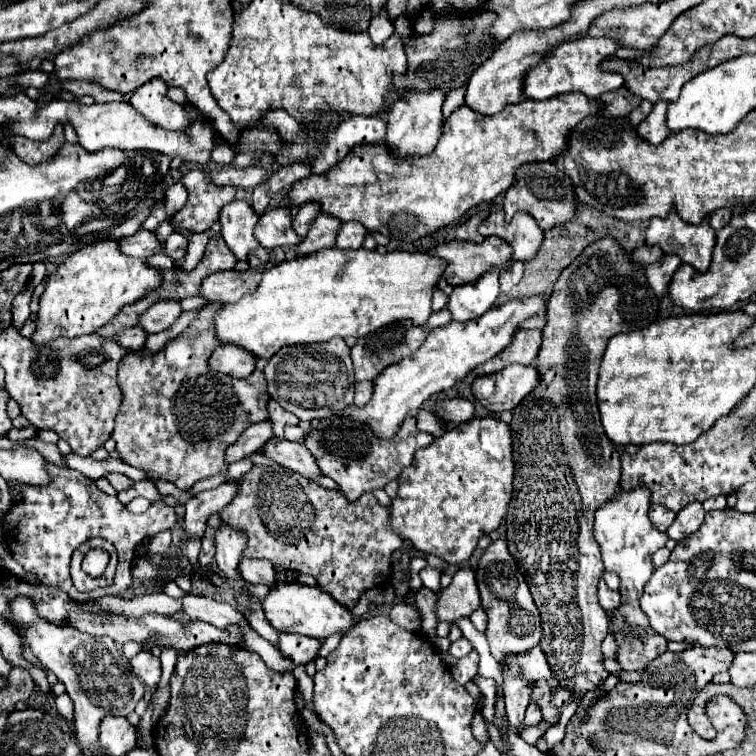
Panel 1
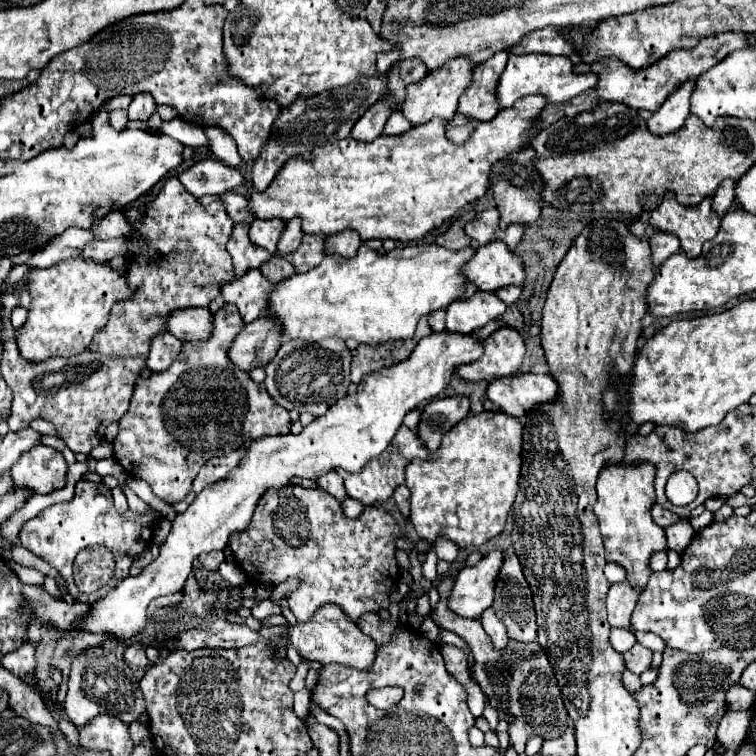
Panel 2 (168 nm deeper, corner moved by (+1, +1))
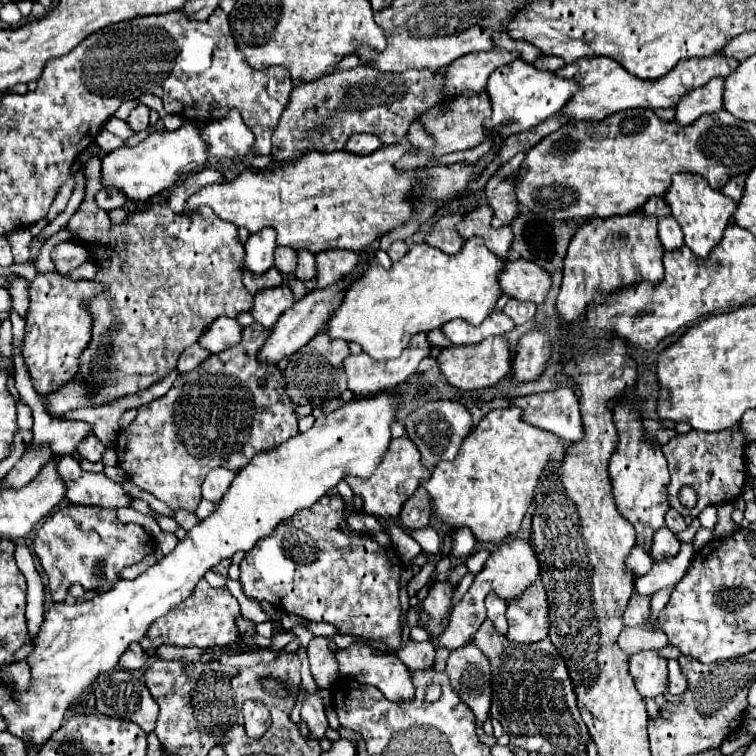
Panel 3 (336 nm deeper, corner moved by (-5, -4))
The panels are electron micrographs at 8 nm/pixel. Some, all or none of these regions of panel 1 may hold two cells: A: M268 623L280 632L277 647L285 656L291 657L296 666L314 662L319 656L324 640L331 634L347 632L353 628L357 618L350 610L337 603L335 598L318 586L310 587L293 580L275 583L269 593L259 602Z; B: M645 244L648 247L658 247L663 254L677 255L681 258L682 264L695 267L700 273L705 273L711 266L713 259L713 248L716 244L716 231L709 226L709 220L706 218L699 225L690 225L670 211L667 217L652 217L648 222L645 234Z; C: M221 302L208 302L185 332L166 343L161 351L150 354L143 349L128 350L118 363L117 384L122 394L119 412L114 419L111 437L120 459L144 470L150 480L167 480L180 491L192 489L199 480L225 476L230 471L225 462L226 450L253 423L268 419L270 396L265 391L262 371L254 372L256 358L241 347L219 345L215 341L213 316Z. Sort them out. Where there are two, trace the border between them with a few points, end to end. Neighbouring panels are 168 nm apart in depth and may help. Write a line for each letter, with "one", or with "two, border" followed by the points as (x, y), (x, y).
A: two, border (280, 632), (307, 634), (324, 639)
B: one
C: two, border (218, 344), (207, 359), (208, 367), (217, 373), (230, 377), (247, 377)

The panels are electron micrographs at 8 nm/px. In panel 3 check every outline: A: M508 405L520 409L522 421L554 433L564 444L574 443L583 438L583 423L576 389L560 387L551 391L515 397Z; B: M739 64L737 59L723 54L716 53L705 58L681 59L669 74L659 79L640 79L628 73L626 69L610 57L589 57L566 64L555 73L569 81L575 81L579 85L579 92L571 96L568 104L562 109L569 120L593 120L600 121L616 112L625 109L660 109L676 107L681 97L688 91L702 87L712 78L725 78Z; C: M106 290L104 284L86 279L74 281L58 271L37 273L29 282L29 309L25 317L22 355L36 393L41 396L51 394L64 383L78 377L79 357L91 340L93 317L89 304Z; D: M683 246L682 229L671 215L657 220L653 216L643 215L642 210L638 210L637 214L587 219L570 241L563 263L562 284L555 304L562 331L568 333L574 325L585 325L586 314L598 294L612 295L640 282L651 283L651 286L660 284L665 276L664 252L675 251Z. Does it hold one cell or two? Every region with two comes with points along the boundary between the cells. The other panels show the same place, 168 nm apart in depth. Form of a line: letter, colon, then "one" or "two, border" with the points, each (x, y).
A: one
B: one
C: one
D: two, border (659, 220), (656, 230), (659, 241), (665, 251)

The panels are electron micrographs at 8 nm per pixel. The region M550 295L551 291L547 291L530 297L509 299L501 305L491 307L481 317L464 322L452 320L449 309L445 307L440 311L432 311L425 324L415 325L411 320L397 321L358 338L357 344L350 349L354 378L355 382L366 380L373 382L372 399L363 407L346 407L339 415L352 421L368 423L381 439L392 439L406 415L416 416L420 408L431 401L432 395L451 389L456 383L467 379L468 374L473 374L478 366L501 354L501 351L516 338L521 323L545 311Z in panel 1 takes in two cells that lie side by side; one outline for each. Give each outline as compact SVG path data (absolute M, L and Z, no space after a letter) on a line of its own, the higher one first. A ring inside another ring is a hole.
M551 291L530 297L509 299L491 307L484 315L471 321L452 320L443 327L432 329L425 342L415 353L399 363L386 367L378 378L373 379L372 399L363 407L350 406L340 411L340 416L352 421L365 422L381 439L392 439L406 415L414 415L431 401L432 395L456 386L467 379L468 374L486 361L501 354L516 338L519 325L545 311Z
M441 309L440 311L432 311L427 322L422 325L415 325L411 320L402 320L384 325L378 328L375 332L368 333L363 337L358 338L357 344L350 349L352 363L354 365L355 382L378 378L386 367L399 363L401 359L405 359L409 355L415 353L427 339L432 329L443 327L452 321L452 315L449 309Z

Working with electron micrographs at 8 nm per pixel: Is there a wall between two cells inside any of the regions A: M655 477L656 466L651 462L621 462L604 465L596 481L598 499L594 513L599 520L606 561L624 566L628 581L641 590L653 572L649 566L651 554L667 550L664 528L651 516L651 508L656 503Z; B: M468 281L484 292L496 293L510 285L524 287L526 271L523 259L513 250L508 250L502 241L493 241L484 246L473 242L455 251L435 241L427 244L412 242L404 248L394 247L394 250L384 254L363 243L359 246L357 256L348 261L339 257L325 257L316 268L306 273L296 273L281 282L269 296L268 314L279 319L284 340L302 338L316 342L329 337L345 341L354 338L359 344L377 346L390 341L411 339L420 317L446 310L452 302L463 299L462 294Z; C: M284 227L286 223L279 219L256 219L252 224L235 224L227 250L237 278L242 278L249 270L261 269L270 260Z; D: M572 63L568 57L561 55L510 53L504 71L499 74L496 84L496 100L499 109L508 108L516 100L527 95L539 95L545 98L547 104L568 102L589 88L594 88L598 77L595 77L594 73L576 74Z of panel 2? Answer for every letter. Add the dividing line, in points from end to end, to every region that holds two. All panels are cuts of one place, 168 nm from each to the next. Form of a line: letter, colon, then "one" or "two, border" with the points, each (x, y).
A: one
B: two, border (478, 246), (471, 258), (462, 267), (462, 271), (468, 280)
C: two, border (249, 224), (249, 240), (260, 248), (265, 249), (270, 255)
D: one

